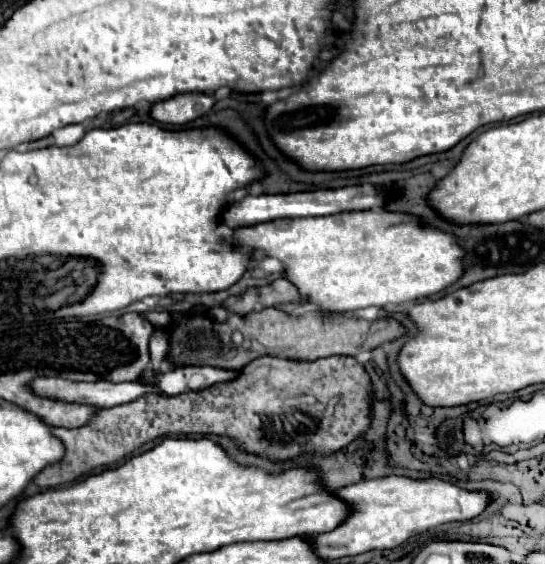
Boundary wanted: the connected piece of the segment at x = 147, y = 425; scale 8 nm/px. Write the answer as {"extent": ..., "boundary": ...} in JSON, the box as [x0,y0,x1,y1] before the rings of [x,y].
{"extent":[34,355,374,489],"boundary":[[[334,355],[320,361],[288,361],[276,357],[258,357],[248,363],[238,379],[216,383],[204,391],[190,391],[182,395],[144,395],[132,403],[124,403],[110,409],[100,409],[100,413],[84,427],[78,429],[54,429],[54,433],[66,445],[66,457],[56,463],[48,465],[40,475],[36,475],[34,483],[42,489],[62,487],[74,483],[82,475],[94,471],[96,467],[104,467],[110,463],[122,461],[142,443],[156,439],[158,435],[228,435],[236,437],[242,447],[250,453],[266,455],[270,459],[290,459],[302,453],[328,453],[342,449],[362,437],[372,425],[372,395],[374,385],[368,377],[364,365],[356,361],[356,357]]]}

